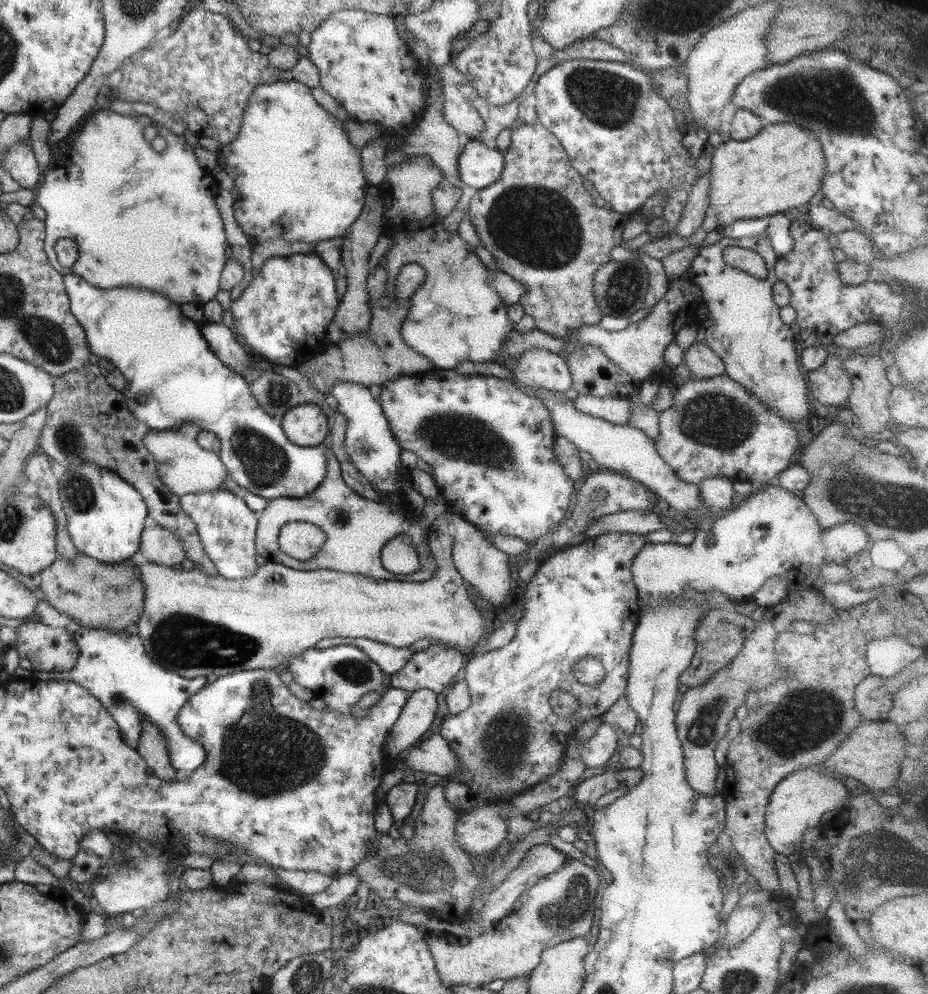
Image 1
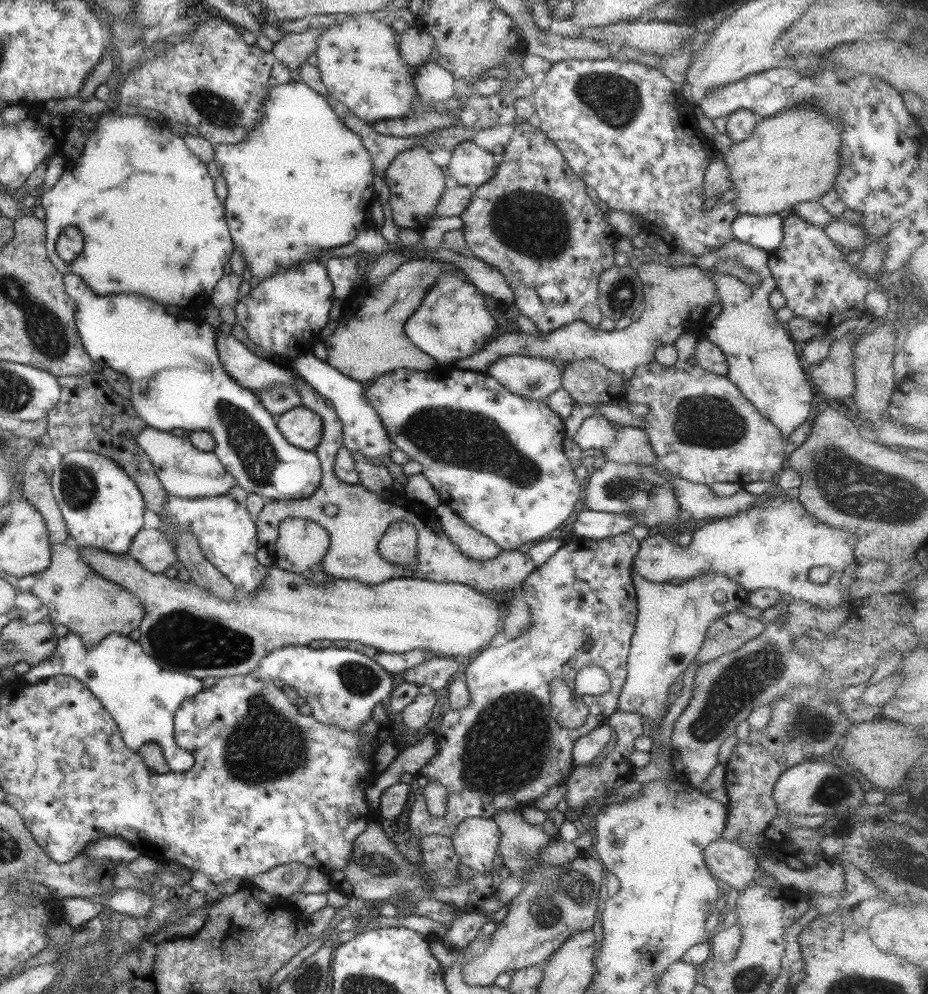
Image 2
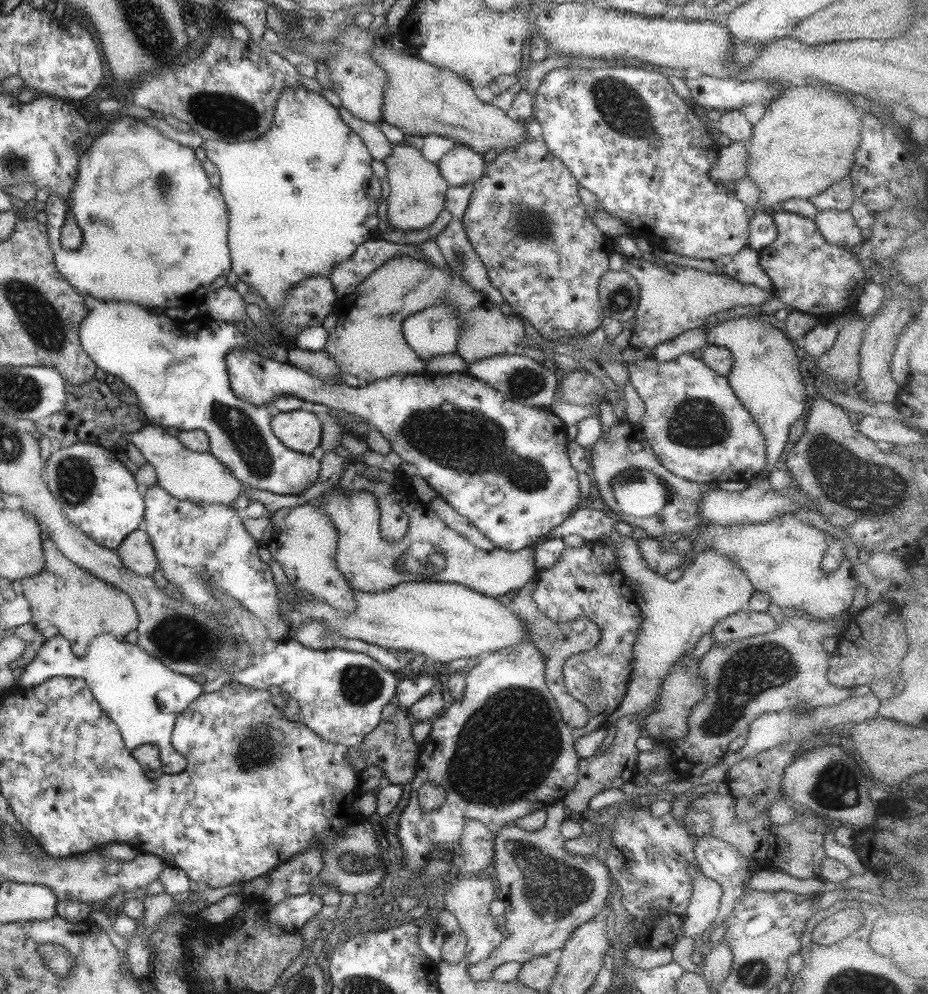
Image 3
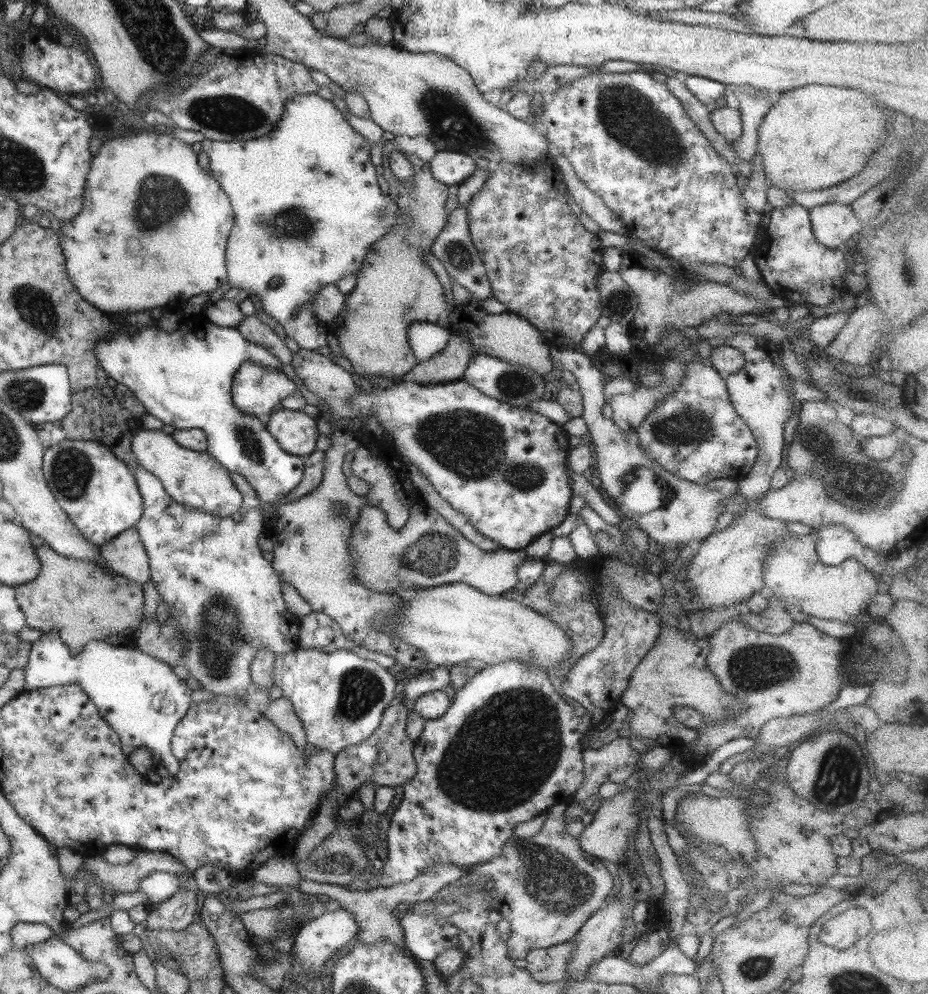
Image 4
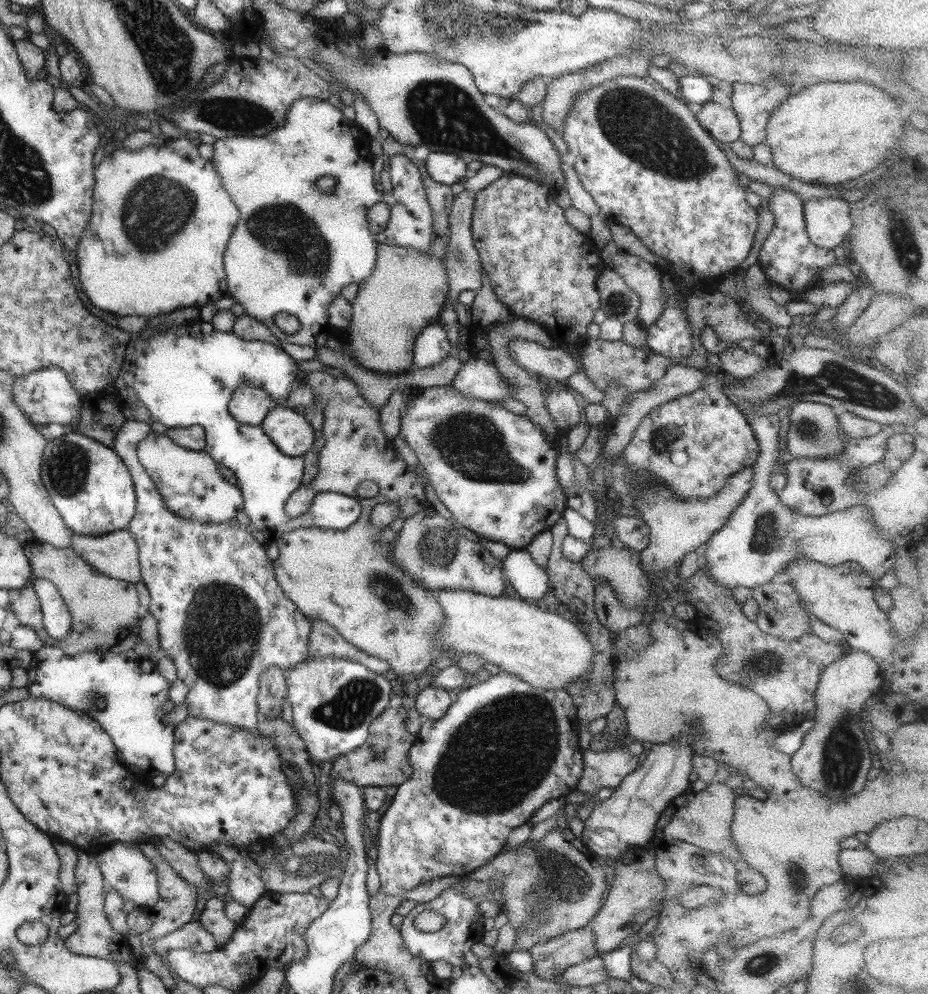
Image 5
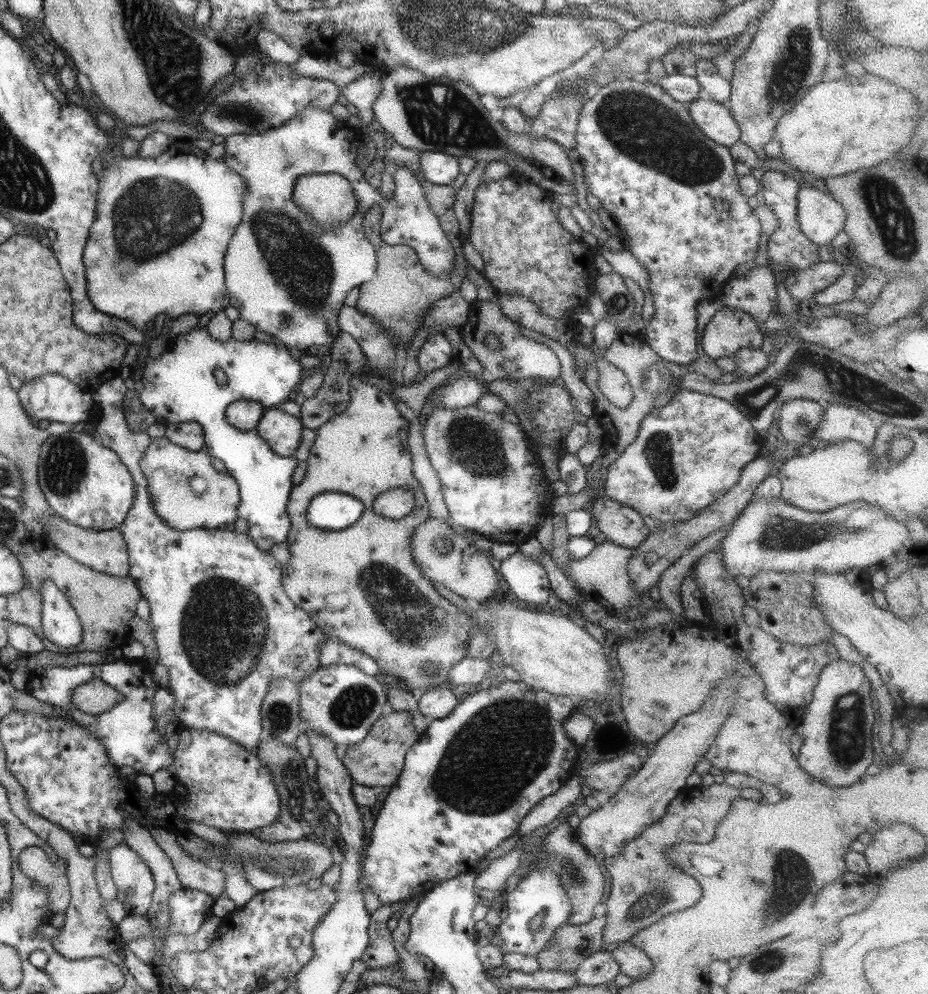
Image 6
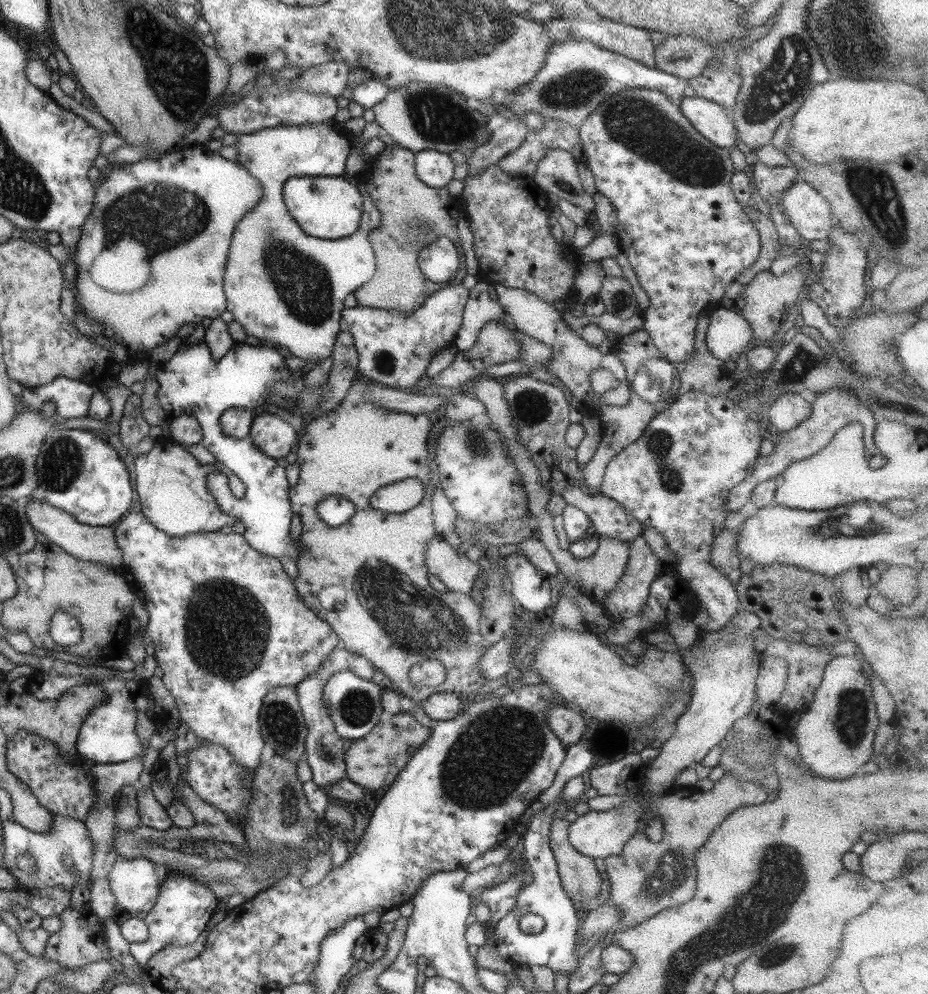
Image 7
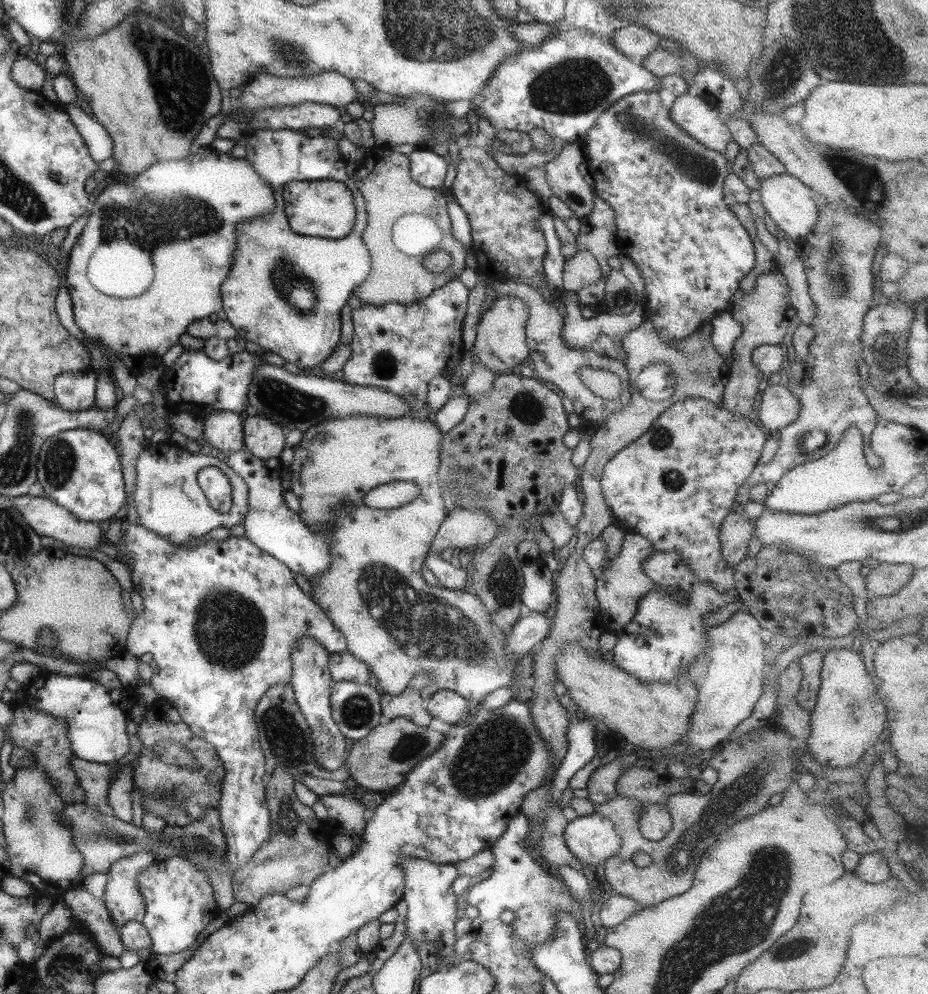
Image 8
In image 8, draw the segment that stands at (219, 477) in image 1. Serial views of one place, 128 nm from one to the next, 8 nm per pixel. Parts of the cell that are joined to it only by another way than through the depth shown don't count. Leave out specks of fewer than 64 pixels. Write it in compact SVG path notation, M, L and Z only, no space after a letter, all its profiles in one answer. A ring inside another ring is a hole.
M170 440L158 444L151 442L148 451L143 451L138 456L135 474L136 489L133 495L136 512L138 512L138 524L172 545L187 545L190 540L200 538L216 528L230 530L233 526L245 522L249 494L246 482L234 473L221 456L213 452L207 450L192 454ZM211 466L219 468L228 477L232 486L234 503L231 510L224 514L216 512L209 506L204 492L198 485L197 476L200 470Z

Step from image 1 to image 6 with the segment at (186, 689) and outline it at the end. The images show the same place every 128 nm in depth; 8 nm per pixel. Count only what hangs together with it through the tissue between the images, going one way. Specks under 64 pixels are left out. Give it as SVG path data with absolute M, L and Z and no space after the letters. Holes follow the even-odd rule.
M144 658L132 662L134 664L128 664L128 660L126 664L80 664L74 668L46 665L30 671L27 692L42 702L67 710L73 720L96 736L104 746L109 761L116 767L132 767L142 775L151 776L156 770L171 770L173 755L169 753L164 734L159 735L154 727L156 722L152 718L152 700L161 687L152 679L152 669ZM98 678L116 688L124 696L124 702L117 703L116 708L102 714L86 714L73 704L73 690Z

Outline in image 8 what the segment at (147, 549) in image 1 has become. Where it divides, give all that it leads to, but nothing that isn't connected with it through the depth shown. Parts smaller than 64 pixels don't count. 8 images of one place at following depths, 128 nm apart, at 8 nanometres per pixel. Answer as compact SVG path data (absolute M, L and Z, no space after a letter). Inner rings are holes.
M24 495L10 499L10 503L12 503L12 506L16 507L16 510L20 511L20 514L23 514L27 524L40 537L50 537L55 540L59 540L69 547L77 546L82 548L82 550L98 550L100 546L107 545L103 542L103 533L98 523L79 520L76 515L73 515L70 511L65 510L62 506L55 504L46 496L34 497Z

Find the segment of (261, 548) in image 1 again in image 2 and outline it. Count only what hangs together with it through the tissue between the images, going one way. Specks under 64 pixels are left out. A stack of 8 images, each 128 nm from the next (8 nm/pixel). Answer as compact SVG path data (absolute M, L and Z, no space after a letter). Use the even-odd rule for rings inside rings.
M295 372L295 386L298 394L301 396L303 406L321 416L323 422L323 434L321 436L320 444L316 447L315 453L318 456L322 470L322 480L318 490L314 492L313 496L308 499L287 499L282 501L269 500L264 506L264 509L254 518L256 528L258 530L257 538L260 547L266 547L272 557L275 556L274 545L278 539L278 530L280 524L284 521L284 517L300 517L306 520L312 520L319 526L322 526L330 536L329 551L325 554L321 565L324 567L324 572L332 577L341 577L346 580L352 580L354 577L358 582L370 584L372 586L378 585L381 582L394 578L419 578L420 580L431 580L432 582L459 582L466 586L472 587L474 590L487 595L492 595L494 592L498 594L508 594L509 590L520 586L532 571L536 569L534 561L525 549L516 551L500 551L495 557L485 561L471 561L456 545L450 542L450 538L439 527L436 513L432 509L428 509L421 503L400 501L397 499L385 500L380 498L378 494L372 494L364 486L346 484L338 480L334 475L334 463L337 452L343 447L343 424L338 418L337 412L333 407L328 407L325 398L316 392L308 382L301 376L297 376ZM332 504L338 508L338 513L335 516L327 516L324 514L324 508ZM392 522L408 522L412 524L417 532L417 558L418 562L413 567L403 567L398 563L391 563L379 553L379 543L384 536L384 532L388 530L388 526Z

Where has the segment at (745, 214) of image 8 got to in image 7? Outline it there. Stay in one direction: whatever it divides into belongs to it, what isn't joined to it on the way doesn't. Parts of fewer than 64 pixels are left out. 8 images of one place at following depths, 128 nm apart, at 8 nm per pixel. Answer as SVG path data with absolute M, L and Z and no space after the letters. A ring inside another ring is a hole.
M742 203L742 212L752 221L760 235L761 254L758 260L746 272L737 277L740 284L746 285L752 282L759 273L770 271L771 263L779 257L781 244L775 224L770 217L766 217L756 208L753 209L748 203Z

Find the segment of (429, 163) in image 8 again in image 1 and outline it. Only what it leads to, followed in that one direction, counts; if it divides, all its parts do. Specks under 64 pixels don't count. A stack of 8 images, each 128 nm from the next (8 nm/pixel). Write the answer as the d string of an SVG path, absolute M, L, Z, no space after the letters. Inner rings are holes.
M464 139L464 147L457 158L459 179L480 190L500 178L504 168L503 151L491 149L481 141Z

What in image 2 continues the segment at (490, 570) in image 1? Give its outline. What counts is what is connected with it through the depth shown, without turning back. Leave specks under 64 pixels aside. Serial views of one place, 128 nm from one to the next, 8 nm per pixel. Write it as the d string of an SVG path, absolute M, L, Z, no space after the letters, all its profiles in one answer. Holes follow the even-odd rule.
M441 504L433 510L439 527L471 561L485 561L495 557L501 550L488 536L465 525L448 506Z

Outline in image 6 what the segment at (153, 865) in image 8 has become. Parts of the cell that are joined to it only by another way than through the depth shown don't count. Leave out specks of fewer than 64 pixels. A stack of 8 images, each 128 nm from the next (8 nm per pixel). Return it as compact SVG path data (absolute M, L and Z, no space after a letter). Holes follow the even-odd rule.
M180 889L168 899L169 921L167 929L156 927L149 938L137 939L127 943L127 948L145 964L156 957L154 939L161 934L185 934L190 936L200 930L200 926L211 916L214 900L208 894L194 889Z

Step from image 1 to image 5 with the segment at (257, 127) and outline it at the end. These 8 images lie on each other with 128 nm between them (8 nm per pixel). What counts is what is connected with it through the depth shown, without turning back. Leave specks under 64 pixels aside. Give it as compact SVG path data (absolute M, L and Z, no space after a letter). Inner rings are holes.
M308 97L294 102L284 127L262 138L228 137L217 139L213 144L215 153L210 161L240 210L240 220L224 254L227 296L243 306L245 314L263 322L280 341L314 348L326 346L328 338L334 337L336 332L329 320L328 307L341 296L345 286L358 284L373 273L380 243L412 247L420 252L431 250L434 219L420 169L403 154L393 156L390 161L392 190L390 194L378 191L369 149L371 140L354 121L345 118L342 110L328 101ZM320 176L334 176L338 180L334 194L320 194L314 188L314 182ZM382 201L391 205L389 223L382 233L372 234L366 215L369 208ZM280 312L296 316L300 330L287 334L279 329L274 316Z

